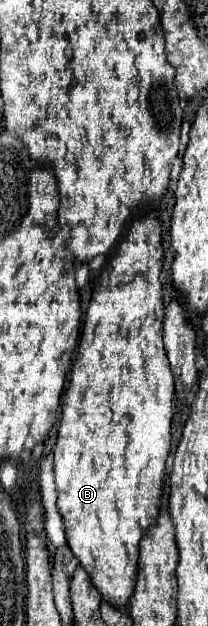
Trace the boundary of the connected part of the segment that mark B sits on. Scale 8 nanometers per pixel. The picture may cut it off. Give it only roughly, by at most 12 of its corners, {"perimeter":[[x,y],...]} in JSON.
{"perimeter":[[160,220],[86,310],[54,448],[68,546],[126,606],[174,378]]}

